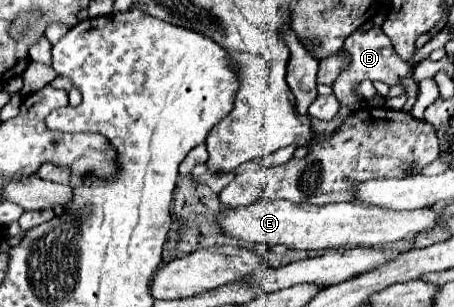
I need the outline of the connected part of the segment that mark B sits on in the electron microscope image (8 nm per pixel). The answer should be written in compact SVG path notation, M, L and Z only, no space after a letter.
M373 26L371 30L363 32L363 30L355 30L343 44L343 52L349 56L349 62L343 66L341 74L337 76L337 80L331 84L333 88L333 94L337 96L339 104L341 106L355 106L355 104L363 104L363 98L355 92L357 86L363 82L363 80L381 80L385 84L397 84L403 80L405 84L405 92L409 94L409 100L407 100L407 106L403 106L403 110L411 110L413 102L415 102L415 96L417 96L417 84L413 82L413 78L409 78L409 72L411 72L411 64L409 62L403 62L397 52L393 50L393 44L391 40L383 34L383 30L379 26Z

